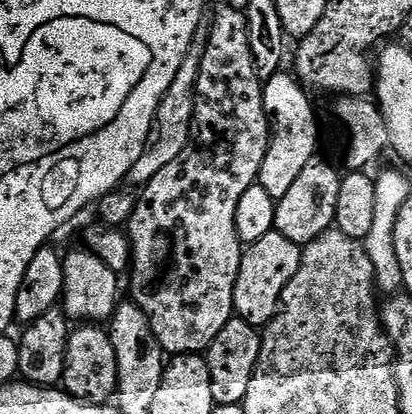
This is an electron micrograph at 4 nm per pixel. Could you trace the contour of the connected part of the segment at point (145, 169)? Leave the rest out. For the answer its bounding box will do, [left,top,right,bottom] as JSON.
[127,23,208,186]

